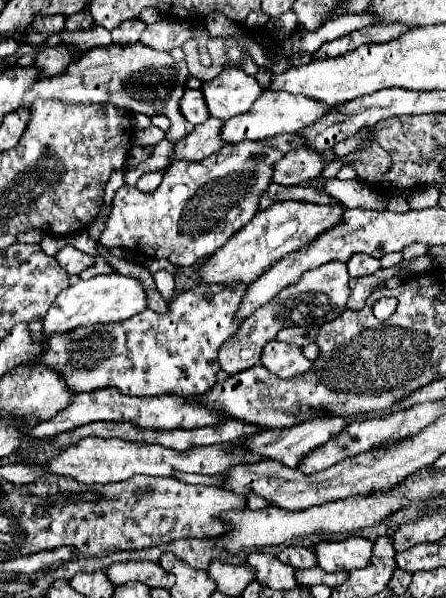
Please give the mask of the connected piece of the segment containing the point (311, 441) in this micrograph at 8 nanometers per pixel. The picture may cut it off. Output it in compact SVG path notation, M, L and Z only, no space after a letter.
M333 416L333 418L313 418L313 420L307 420L307 422L301 422L301 424L295 424L291 426L289 430L263 430L261 434L257 436L251 436L251 438L245 438L245 442L241 444L241 448L249 450L249 452L255 452L259 456L265 456L269 460L277 460L289 468L297 468L301 458L311 452L315 446L321 446L323 442L327 442L331 436L335 436L339 430L343 430L347 426L347 418L341 418L341 416Z

